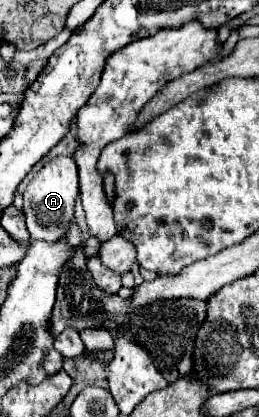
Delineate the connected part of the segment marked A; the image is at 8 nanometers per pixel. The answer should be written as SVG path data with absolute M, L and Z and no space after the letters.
M52 157L26 185L24 189L24 215L28 233L32 239L42 239L48 243L58 241L70 227L74 215L74 201L78 197L78 169L72 157Z

